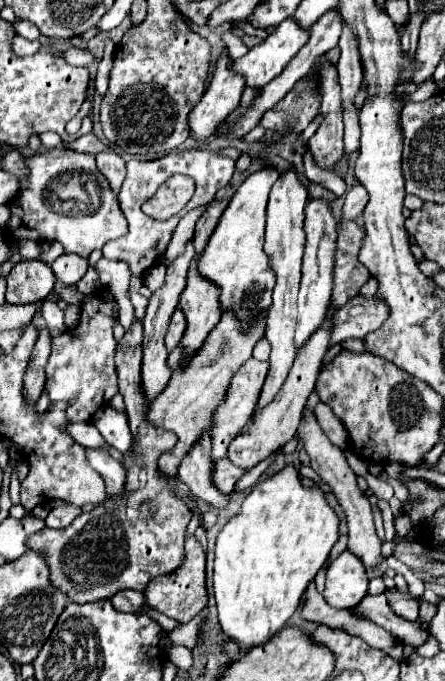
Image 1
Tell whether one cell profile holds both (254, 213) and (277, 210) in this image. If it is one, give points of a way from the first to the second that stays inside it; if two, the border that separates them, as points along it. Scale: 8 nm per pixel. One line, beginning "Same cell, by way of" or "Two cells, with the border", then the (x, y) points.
Two cells, with the border (273, 291), (276, 284), (276, 276), (272, 269), (271, 257), (264, 249), (266, 205), (268, 205), (271, 188), (277, 183), (282, 172)

